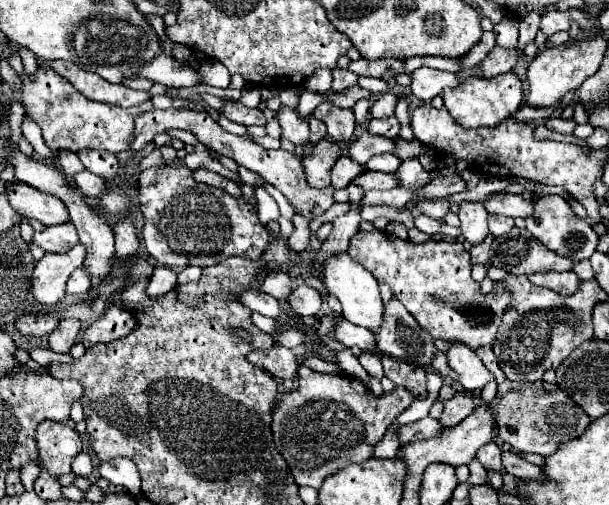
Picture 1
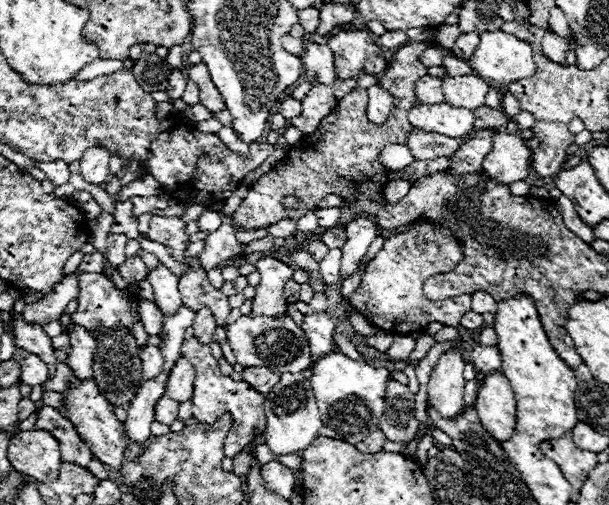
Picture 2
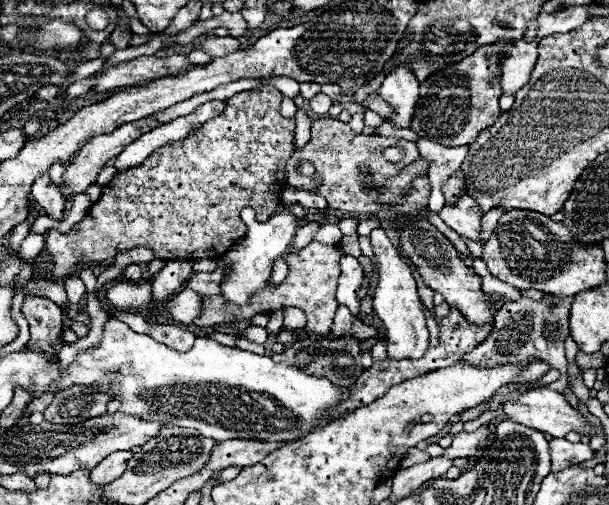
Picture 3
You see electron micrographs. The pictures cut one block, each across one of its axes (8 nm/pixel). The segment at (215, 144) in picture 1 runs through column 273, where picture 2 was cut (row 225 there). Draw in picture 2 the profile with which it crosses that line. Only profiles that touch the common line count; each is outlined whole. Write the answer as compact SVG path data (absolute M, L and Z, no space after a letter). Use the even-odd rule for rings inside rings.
M152 216L150 220L150 230L148 230L148 238L154 242L160 242L168 248L168 252L178 258L180 262L192 264L194 258L186 258L184 250L186 250L186 240L188 234L184 232L186 222L182 218L176 216Z

